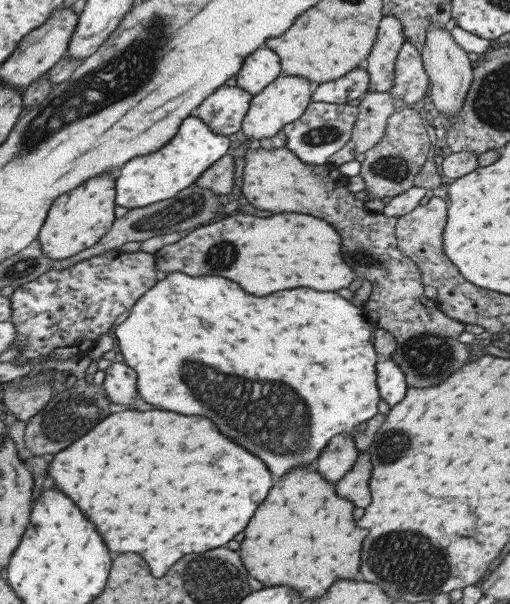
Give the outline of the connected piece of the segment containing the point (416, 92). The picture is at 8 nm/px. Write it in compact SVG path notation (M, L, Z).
M402 43L394 61L392 82L387 92L394 101L412 105L422 97L427 98L429 78L415 44Z

